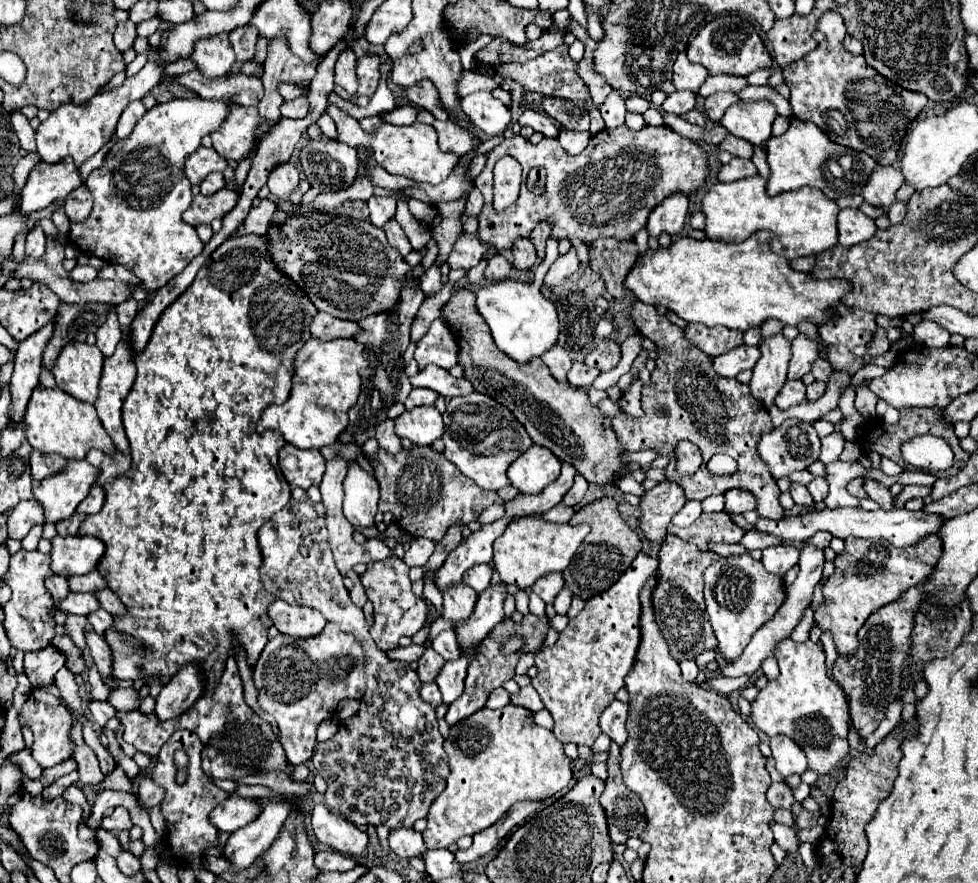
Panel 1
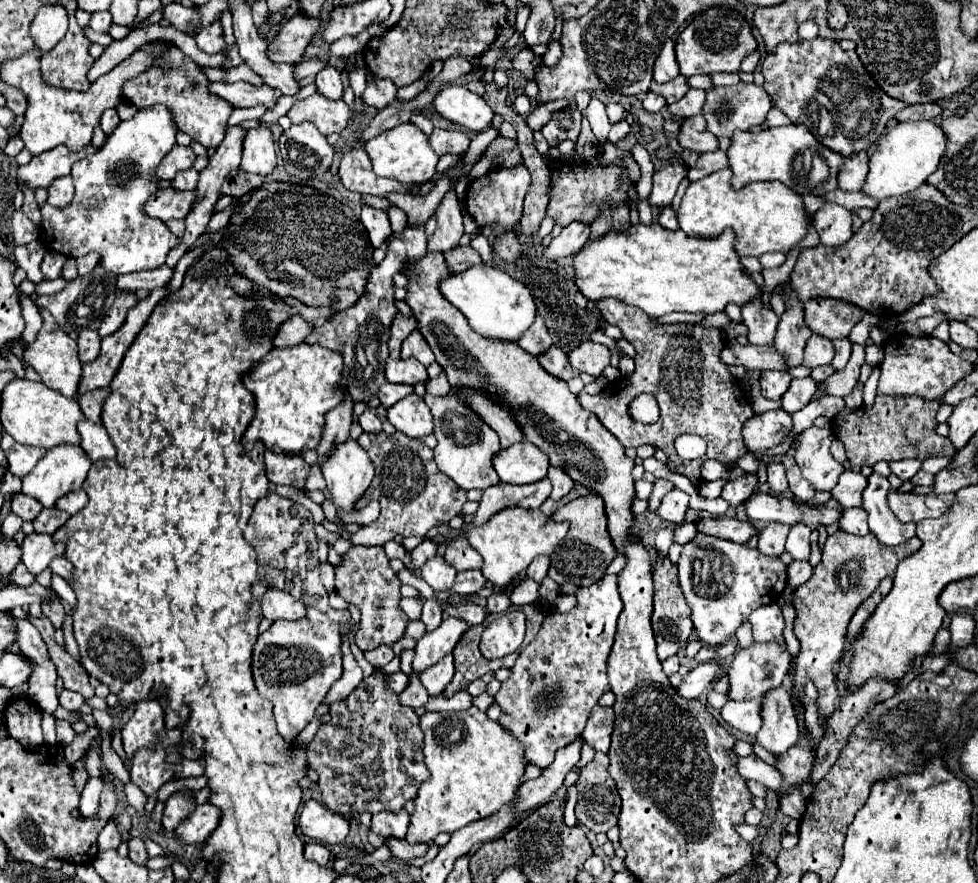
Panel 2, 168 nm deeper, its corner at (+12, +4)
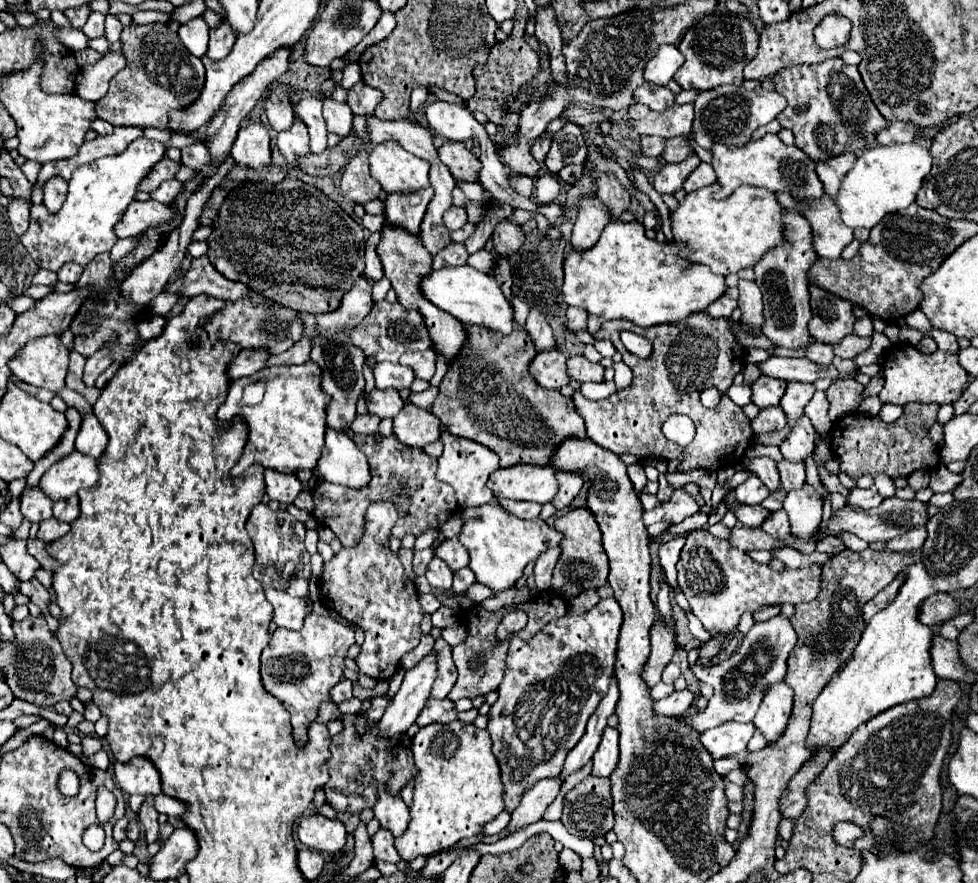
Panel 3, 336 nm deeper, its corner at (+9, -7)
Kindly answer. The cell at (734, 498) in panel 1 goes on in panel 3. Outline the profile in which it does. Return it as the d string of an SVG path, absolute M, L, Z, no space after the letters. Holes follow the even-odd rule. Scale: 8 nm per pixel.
M751 476L735 488L735 496L741 504L761 504L769 496L769 490L757 476Z

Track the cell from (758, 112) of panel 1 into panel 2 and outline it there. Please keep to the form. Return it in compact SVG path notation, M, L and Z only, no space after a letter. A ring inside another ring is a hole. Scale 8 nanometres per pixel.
M738 83L734 87L716 87L708 91L708 101L704 105L704 117L708 121L708 131L716 137L732 137L736 131L750 131L766 119L766 113L772 109L772 101L764 87L754 83Z

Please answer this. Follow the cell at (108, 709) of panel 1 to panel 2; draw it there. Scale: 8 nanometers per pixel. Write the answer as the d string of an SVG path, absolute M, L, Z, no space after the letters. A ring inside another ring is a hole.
M62 691L58 695L58 699L60 699L60 705L64 709L70 709L70 711L78 711L84 705L84 697L76 691Z

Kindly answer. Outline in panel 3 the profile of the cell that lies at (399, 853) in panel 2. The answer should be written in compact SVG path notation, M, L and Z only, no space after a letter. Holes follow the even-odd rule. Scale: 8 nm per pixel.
M379 828L373 838L371 838L371 844L373 844L373 854L377 860L383 860L383 862L399 862L399 854L395 852L395 846L393 846L393 834L385 828Z

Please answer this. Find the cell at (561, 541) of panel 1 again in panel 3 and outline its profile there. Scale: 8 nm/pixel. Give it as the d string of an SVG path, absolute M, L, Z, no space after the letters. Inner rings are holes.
M495 498L481 508L465 508L461 512L463 530L459 534L461 544L469 550L469 568L479 584L489 586L493 592L513 588L523 576L523 568L529 560L537 560L547 548L555 548L561 542L561 534L541 518L521 520L507 512Z

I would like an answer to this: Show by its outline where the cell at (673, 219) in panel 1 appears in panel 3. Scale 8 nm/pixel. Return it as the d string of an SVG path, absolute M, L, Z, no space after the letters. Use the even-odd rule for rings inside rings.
M691 154L687 156L683 162L677 162L677 164L663 164L657 172L655 172L655 182L653 182L653 188L659 192L659 194L675 194L683 180L699 166L699 158L697 154Z

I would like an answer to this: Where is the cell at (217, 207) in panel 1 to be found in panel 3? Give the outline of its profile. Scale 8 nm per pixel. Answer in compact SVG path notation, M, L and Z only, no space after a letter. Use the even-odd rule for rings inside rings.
M155 200L133 202L127 206L119 224L115 224L115 234L117 234L117 238L139 236L147 228L159 226L173 218L175 218L175 210L169 208L167 204L159 204Z

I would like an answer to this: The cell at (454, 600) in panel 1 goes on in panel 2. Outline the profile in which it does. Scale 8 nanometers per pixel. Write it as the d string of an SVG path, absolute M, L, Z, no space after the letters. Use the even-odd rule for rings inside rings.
M434 557L424 565L424 581L438 593L450 593L456 581L456 569L452 569L442 557Z

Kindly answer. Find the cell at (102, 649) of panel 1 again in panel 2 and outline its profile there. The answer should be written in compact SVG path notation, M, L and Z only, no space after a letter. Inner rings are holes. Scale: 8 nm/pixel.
M52 599L50 603L44 603L44 605L42 605L42 611L44 611L44 615L52 621L52 625L54 625L56 629L62 629L66 613L64 613L64 607L62 607L62 603L60 603L58 599Z

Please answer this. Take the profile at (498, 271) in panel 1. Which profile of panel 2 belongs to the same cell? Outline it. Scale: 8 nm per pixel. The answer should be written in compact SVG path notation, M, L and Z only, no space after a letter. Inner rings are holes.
M458 247L458 249L452 249L448 253L444 253L446 257L446 263L450 267L452 273L462 273L464 269L470 269L478 263L482 263L482 257L478 251L474 251L472 247Z

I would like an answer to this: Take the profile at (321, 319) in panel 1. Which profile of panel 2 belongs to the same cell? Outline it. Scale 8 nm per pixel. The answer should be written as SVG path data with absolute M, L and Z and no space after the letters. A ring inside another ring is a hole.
M294 315L288 321L284 321L284 325L280 327L280 333L276 335L276 345L274 347L300 345L312 331L314 331L314 325L312 323L308 323L300 315Z

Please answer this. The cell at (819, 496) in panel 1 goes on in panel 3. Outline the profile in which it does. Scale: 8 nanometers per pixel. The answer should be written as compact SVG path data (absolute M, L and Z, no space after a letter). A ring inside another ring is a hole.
M781 460L777 464L779 476L781 476L781 486L783 488L799 488L799 484L805 482L805 466L803 462L789 462Z

